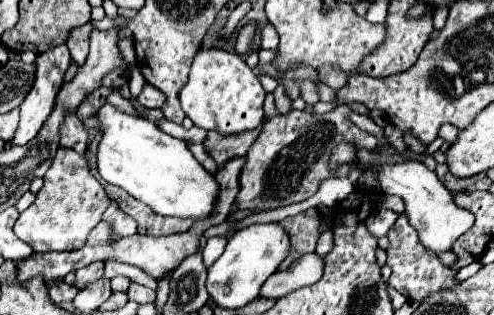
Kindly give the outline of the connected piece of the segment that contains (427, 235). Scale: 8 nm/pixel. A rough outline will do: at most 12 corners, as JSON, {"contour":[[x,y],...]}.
{"contour":[[423,162],[375,166],[381,190],[435,256],[475,216]]}

